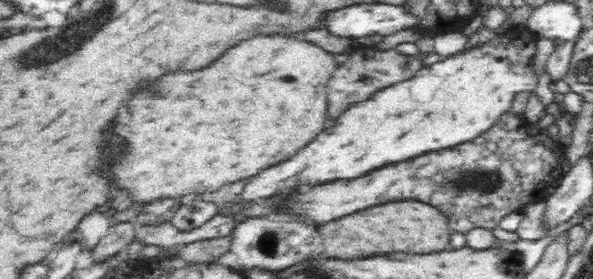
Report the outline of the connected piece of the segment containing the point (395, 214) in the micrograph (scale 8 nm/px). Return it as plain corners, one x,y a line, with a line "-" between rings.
391,201
383,205
375,205
363,209
361,213
353,213
324,224
329,239
325,241
327,257
361,257
367,253
435,253
447,247
449,225
447,217
433,205
425,205
421,201

